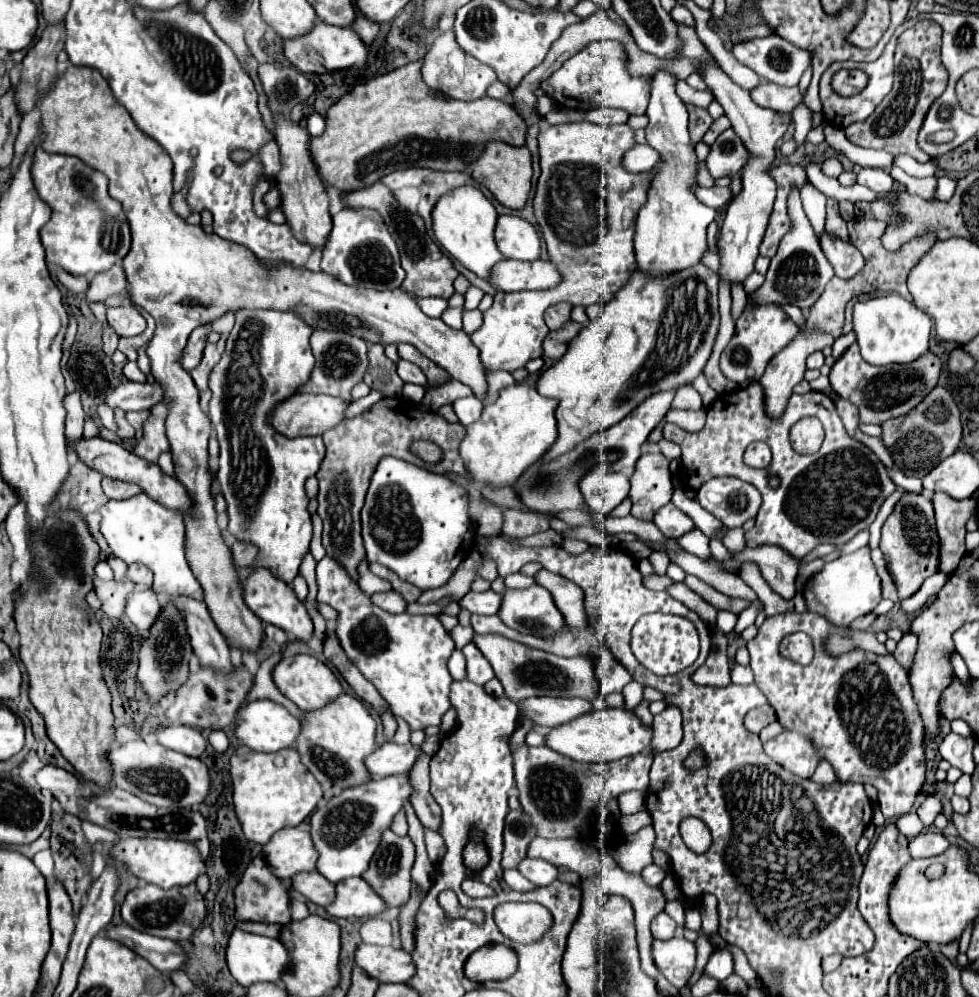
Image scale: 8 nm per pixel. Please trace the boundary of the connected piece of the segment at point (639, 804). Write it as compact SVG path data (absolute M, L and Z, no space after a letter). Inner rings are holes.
M622 793L618 799L620 799L620 813L622 815L632 815L632 813L638 813L644 809L644 793Z

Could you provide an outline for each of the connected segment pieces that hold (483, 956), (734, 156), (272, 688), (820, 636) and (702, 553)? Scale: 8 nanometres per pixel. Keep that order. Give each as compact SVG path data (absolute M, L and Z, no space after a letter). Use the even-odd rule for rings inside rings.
M486 945L480 947L474 955L466 961L466 977L472 981L498 981L508 979L516 973L518 957L506 945Z
M726 129L712 145L712 151L706 159L706 167L710 175L716 179L716 177L726 177L728 173L736 173L744 169L748 159L750 155L742 139L732 129Z
M270 643L270 645L272 645L272 649L274 649L274 653L260 663L260 667L258 667L258 671L256 671L256 677L254 677L254 687L252 687L252 691L248 693L246 703L252 701L252 699L272 699L274 703L284 705L290 713L294 713L294 716L302 721L303 711L296 707L290 699L286 699L286 697L278 691L278 687L274 685L274 681L272 681L272 667L278 663L278 659L282 657L282 653L280 653L280 645L276 645L276 643Z
M788 611L774 617L766 617L762 623L758 635L748 641L750 651L750 667L756 677L756 685L766 695L768 703L776 709L778 723L786 729L788 735L798 737L800 747L806 749L780 749L772 757L776 763L780 763L784 769L792 771L798 777L810 779L816 771L818 763L826 759L840 783L870 783L880 793L880 807L882 813L892 813L892 817L900 817L904 813L910 813L916 795L920 793L924 785L924 773L926 773L926 761L924 761L924 729L920 727L920 715L916 709L916 701L912 697L912 689L908 685L908 671L892 657L892 655L876 655L876 661L870 653L856 649L852 653L846 653L838 659L824 653L822 641L836 631L844 631L842 627L832 627L830 621L824 621L824 617L804 611ZM796 631L804 631L810 635L814 643L814 659L810 665L800 665L790 659L780 657L778 645L782 637L792 635Z
M694 529L692 533L686 533L686 537L678 539L678 543L680 543L682 549L686 549L688 553L692 553L692 555L704 559L704 561L712 559L712 553L708 549L708 541L710 539L704 533L700 533L700 529Z

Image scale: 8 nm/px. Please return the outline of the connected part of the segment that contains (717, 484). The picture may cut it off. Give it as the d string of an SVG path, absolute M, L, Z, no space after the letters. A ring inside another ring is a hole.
M720 477L720 479L710 479L706 481L700 489L698 489L698 503L712 513L714 517L718 517L726 527L742 527L750 517L756 517L762 497L758 493L756 487L752 487L746 481L734 479L734 477Z

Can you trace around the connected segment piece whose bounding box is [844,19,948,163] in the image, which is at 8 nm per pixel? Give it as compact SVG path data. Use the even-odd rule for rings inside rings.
M918 21L914 27L904 31L898 37L896 45L896 69L894 69L894 89L892 93L876 107L872 117L852 123L846 127L846 137L860 147L884 149L890 155L912 155L916 161L926 163L930 157L920 151L916 139L920 125L924 121L924 113L930 109L932 101L936 101L946 89L948 71L940 61L940 41L942 29L934 21Z

